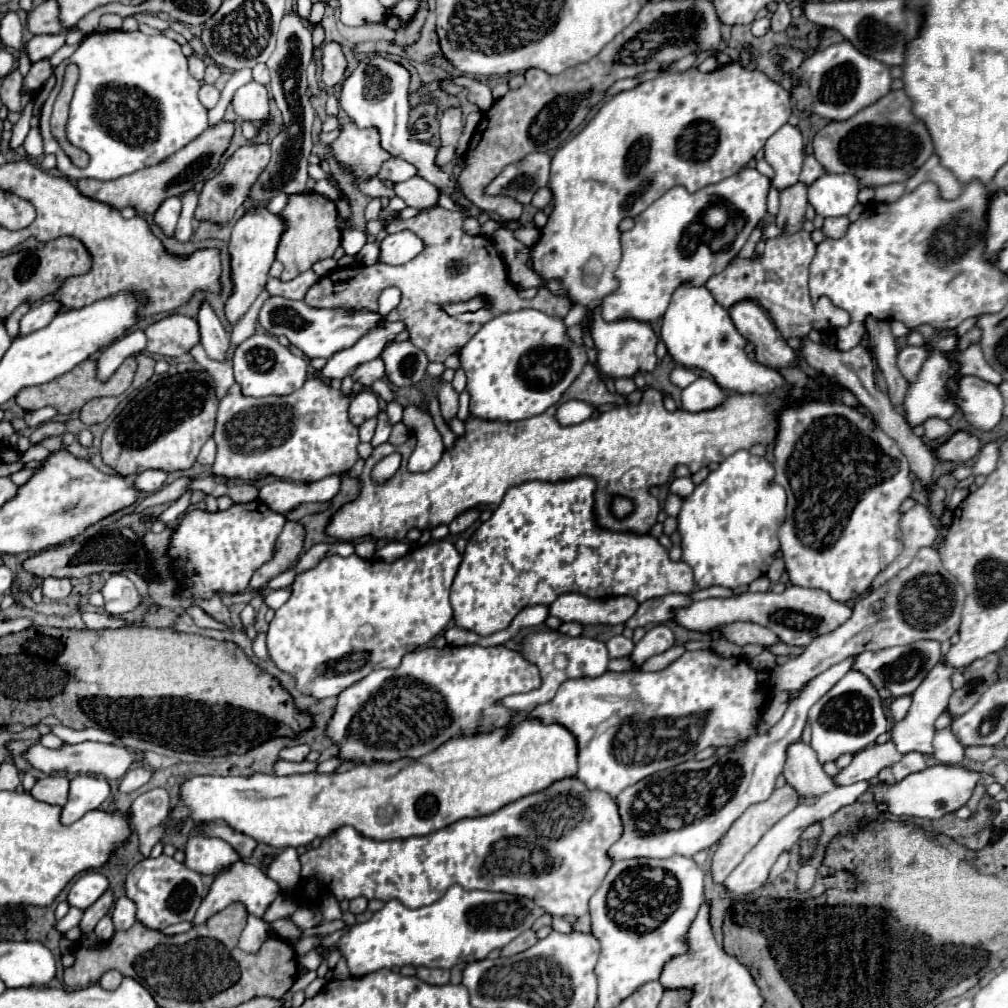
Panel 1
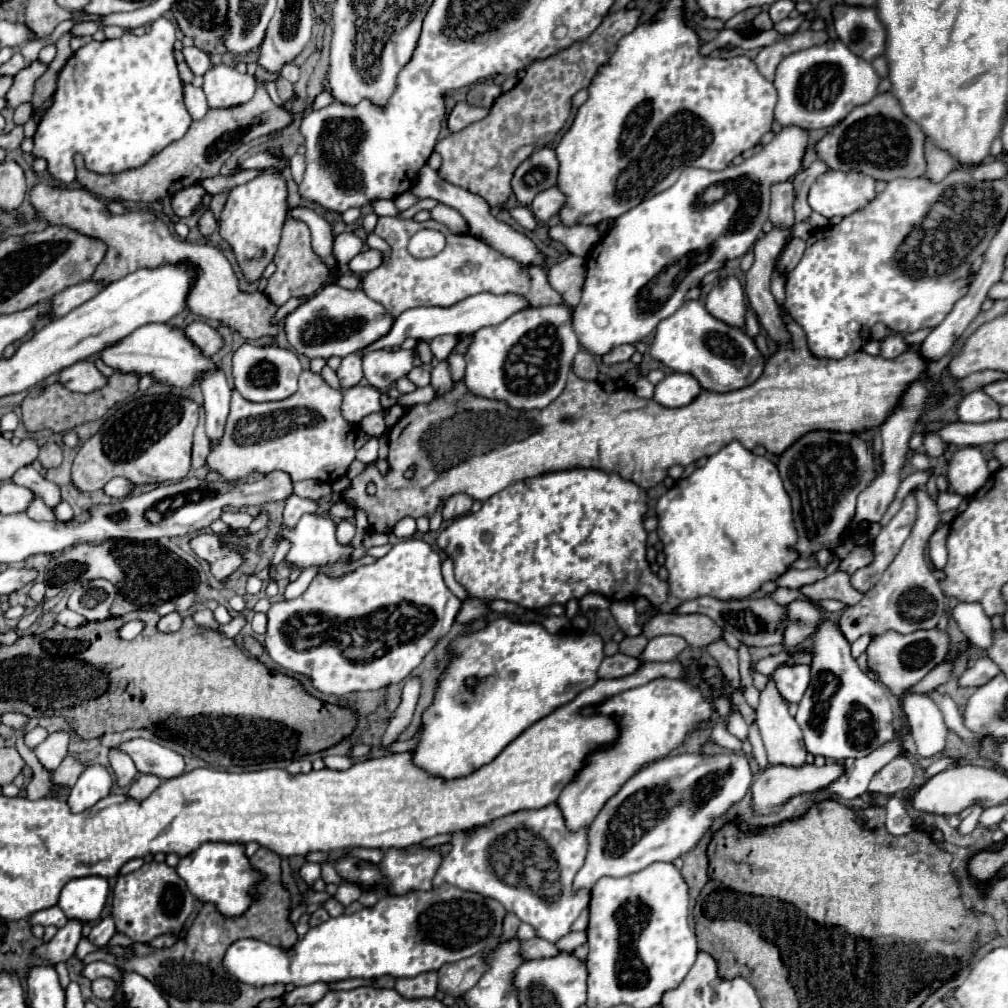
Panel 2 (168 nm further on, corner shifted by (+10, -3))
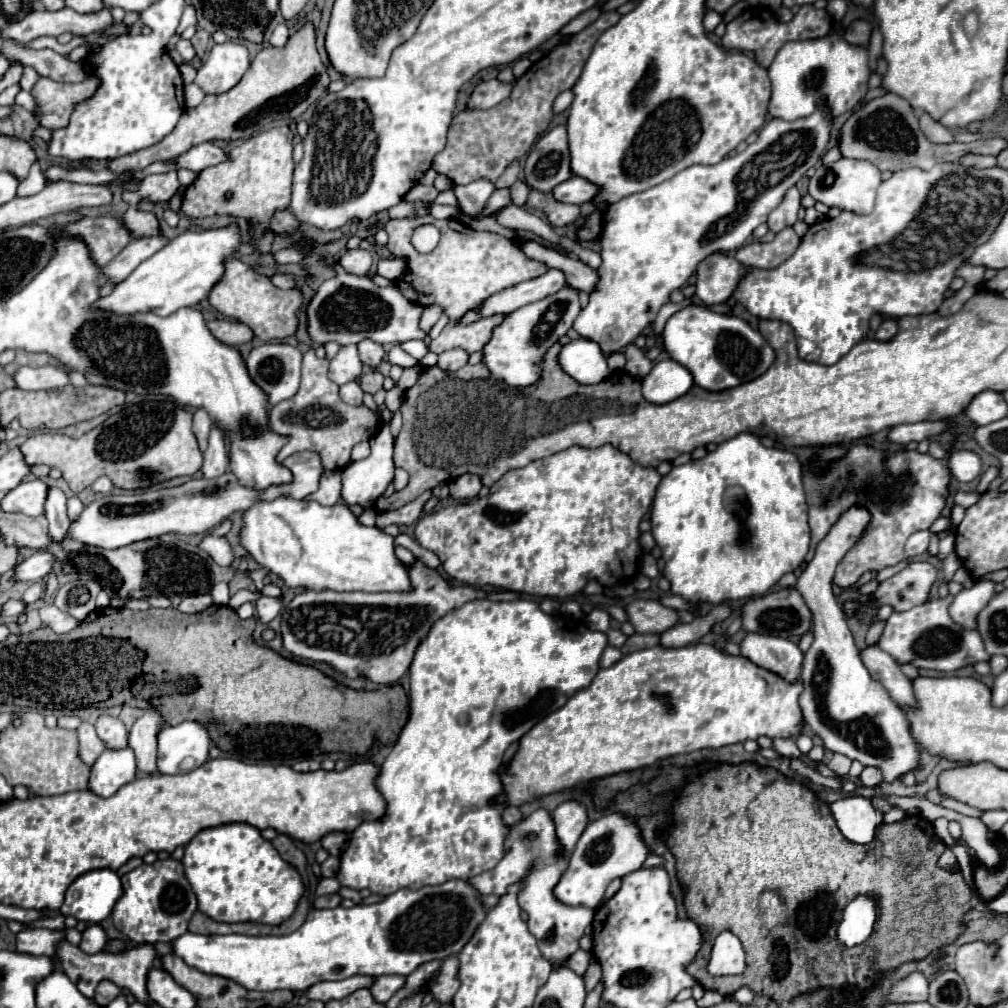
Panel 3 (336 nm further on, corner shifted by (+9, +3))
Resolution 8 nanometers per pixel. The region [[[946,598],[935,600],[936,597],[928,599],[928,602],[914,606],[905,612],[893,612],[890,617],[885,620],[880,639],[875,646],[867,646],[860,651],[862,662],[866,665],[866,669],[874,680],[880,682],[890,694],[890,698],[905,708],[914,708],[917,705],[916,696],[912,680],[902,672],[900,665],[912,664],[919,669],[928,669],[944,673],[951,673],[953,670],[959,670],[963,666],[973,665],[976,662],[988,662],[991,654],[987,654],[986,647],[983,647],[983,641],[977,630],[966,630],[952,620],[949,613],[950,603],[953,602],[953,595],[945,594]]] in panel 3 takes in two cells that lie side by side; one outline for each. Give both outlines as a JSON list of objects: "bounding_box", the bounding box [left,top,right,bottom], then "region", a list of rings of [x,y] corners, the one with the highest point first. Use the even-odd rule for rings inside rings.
[{"bounding_box":[877,594,991,673],"region":[[[945,594],[946,598],[935,600],[936,597],[928,599],[928,602],[914,606],[905,612],[893,612],[885,620],[880,639],[877,642],[878,648],[884,650],[890,657],[894,658],[899,665],[912,664],[919,669],[928,669],[944,673],[951,673],[953,670],[959,670],[963,666],[973,665],[976,662],[988,662],[991,654],[987,654],[986,647],[983,647],[983,641],[977,630],[966,630],[952,620],[949,613],[950,603],[953,602],[953,595]]]},{"bounding_box":[860,645,917,708],"region":[[[875,645],[861,650],[860,656],[872,678],[886,688],[898,706],[914,708],[917,705],[912,680],[902,672],[899,663],[890,654]]]}]

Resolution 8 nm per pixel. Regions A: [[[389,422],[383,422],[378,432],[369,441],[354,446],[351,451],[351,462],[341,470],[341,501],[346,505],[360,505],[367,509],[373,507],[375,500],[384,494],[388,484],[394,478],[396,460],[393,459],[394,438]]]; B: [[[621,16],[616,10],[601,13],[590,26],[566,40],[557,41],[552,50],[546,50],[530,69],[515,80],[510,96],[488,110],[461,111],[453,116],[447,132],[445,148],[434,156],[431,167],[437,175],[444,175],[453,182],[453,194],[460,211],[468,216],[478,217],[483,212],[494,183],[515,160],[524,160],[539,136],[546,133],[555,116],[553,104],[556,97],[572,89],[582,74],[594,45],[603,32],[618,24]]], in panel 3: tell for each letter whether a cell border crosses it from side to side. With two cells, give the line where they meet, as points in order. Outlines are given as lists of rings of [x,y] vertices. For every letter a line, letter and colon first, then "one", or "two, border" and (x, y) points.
A: two, border (369, 441), (369, 454), (361, 459), (351, 461)
B: two, border (493, 183), (480, 178), (455, 187)

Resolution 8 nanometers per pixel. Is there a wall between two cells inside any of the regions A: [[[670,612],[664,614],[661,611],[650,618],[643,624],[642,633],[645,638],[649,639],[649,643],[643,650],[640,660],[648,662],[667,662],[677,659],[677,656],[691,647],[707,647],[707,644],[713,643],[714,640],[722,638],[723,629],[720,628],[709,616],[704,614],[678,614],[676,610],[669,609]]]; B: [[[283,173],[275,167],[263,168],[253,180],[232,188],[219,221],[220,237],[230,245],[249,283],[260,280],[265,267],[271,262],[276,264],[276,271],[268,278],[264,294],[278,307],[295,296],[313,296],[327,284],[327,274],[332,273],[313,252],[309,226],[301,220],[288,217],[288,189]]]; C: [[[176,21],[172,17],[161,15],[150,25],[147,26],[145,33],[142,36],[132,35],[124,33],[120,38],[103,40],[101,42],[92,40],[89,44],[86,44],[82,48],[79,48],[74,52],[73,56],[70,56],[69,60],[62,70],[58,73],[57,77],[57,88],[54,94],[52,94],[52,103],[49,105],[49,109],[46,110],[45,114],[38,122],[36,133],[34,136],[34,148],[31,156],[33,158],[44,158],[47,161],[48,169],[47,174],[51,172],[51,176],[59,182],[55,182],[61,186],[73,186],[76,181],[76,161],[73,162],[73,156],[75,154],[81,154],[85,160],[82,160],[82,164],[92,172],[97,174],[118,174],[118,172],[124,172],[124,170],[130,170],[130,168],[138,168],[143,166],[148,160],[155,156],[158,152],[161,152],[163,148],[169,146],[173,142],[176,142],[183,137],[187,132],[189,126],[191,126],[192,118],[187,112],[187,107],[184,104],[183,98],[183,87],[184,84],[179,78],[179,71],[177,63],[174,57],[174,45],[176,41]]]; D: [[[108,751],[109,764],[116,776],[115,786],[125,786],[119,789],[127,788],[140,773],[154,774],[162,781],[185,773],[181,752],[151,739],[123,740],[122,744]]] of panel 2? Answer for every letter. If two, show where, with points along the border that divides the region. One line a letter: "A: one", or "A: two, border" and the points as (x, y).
A: two, border (649, 640), (655, 635), (675, 634), (680, 635), (690, 645)
B: two, border (288, 217), (282, 225), (280, 239), (272, 261)
C: one
D: two, border (117, 747), (132, 759), (134, 766), (140, 772)

